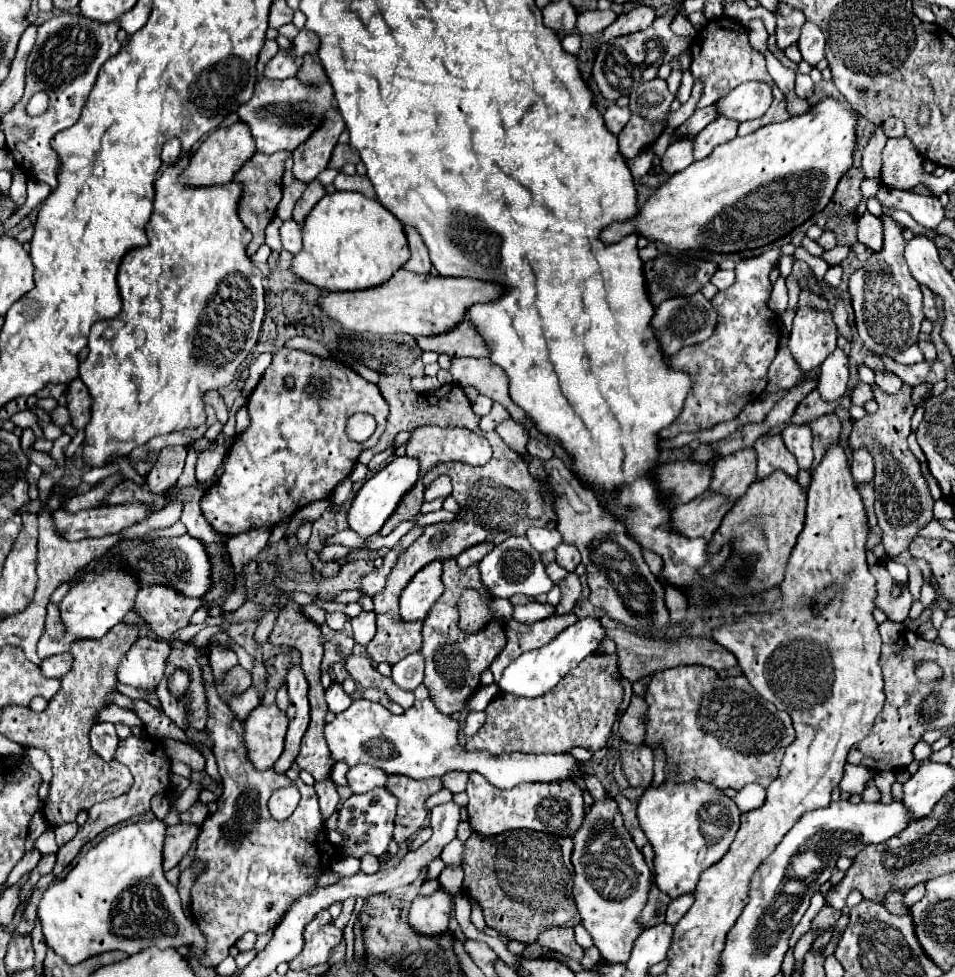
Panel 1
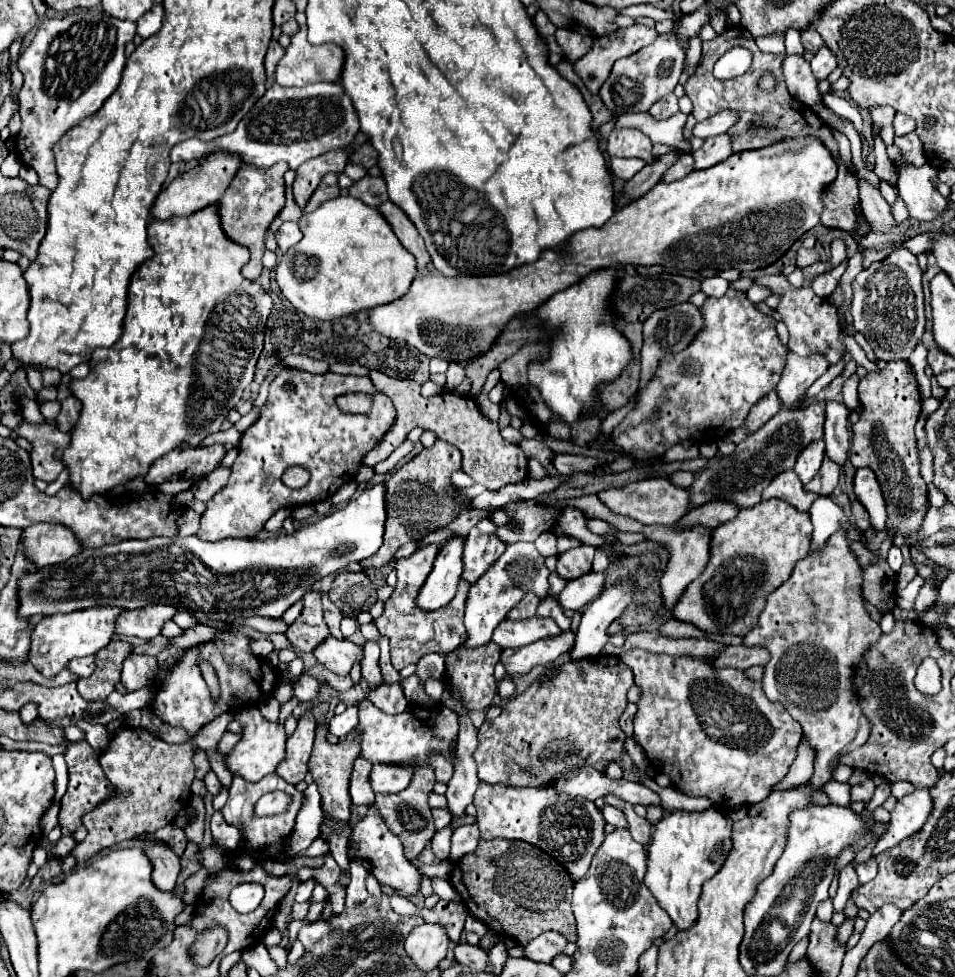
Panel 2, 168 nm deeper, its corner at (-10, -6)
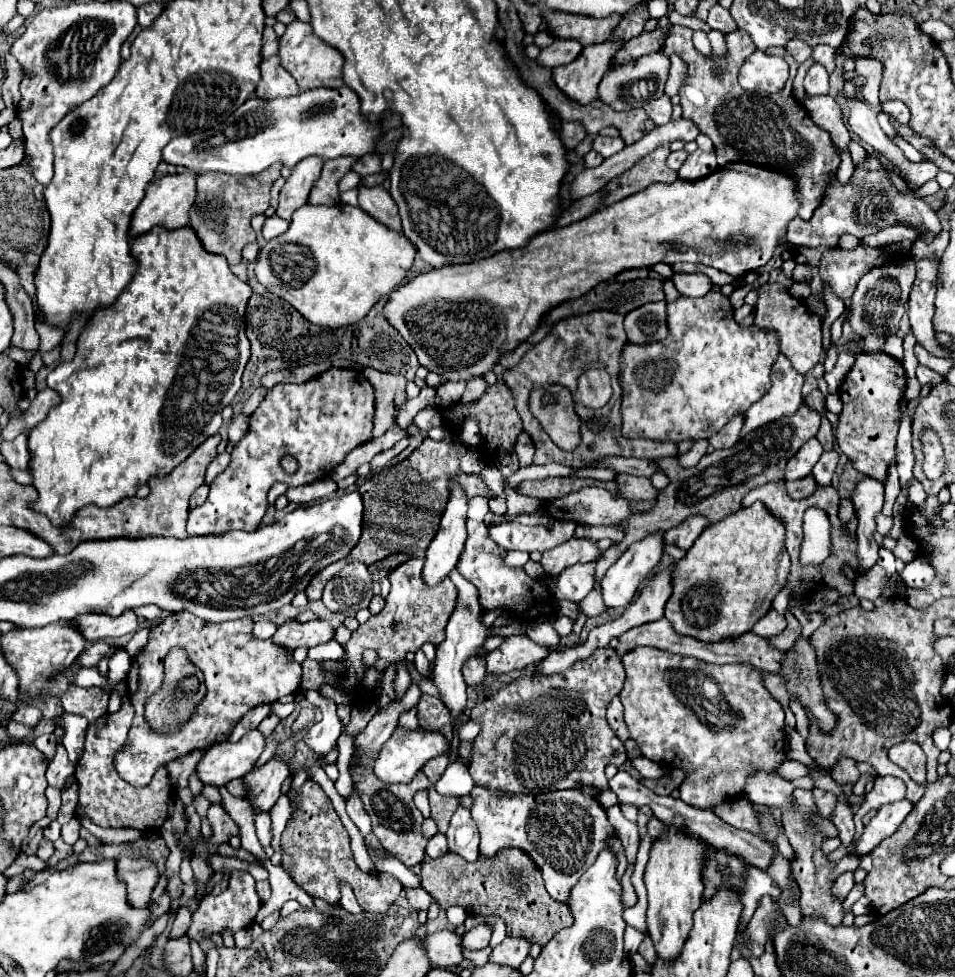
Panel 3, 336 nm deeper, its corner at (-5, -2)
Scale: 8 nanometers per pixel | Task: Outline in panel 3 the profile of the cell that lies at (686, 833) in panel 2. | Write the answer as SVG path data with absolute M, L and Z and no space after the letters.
M669 827L669 835L651 847L649 863L645 867L645 885L649 893L647 907L647 933L653 941L657 959L671 961L681 953L683 943L693 927L693 913L703 903L701 869L709 847L693 835L681 835L677 827Z

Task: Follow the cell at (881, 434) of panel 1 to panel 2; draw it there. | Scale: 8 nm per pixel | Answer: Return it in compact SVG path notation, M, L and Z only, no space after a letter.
M890 361L878 375L868 373L860 381L858 393L864 411L852 427L850 461L854 467L870 467L876 473L888 507L886 529L900 535L914 533L922 527L928 511L928 489L920 475L920 455L914 435L914 425L922 411L914 371L904 361Z

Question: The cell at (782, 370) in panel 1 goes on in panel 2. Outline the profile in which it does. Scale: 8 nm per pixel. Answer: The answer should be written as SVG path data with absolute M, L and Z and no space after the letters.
M770 391L766 397L762 397L750 411L750 415L746 417L746 427L750 431L756 431L758 427L762 427L770 417L774 417L778 411L782 411L782 401L778 399L778 391Z

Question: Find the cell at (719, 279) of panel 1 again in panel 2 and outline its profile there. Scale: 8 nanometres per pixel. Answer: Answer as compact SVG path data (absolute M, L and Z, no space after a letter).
M710 277L710 279L704 279L702 281L702 291L710 297L718 297L718 295L724 295L730 287L730 281L722 279L722 277Z

